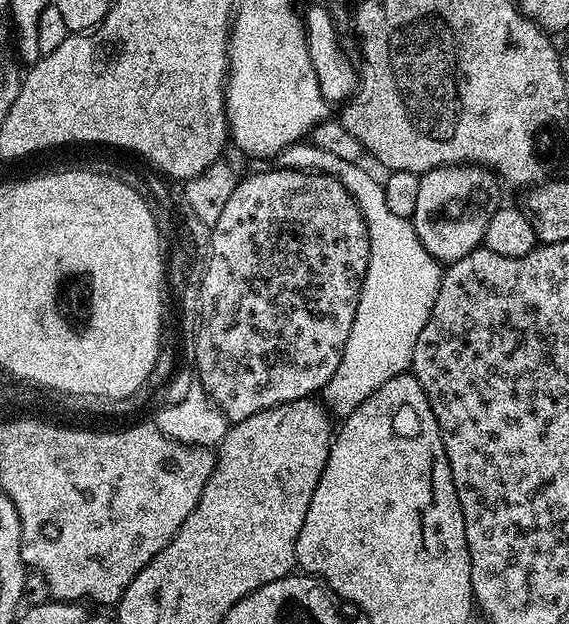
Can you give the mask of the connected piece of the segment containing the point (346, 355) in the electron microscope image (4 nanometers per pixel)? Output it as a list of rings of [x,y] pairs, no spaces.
[[[310,140],[293,142],[277,155],[276,162],[287,170],[313,170],[316,174],[332,174],[340,179],[356,200],[368,228],[368,272],[362,281],[356,320],[352,320],[352,332],[344,344],[336,372],[320,391],[321,401],[344,420],[357,406],[364,404],[380,384],[388,384],[392,376],[411,369],[416,340],[420,332],[424,332],[424,324],[428,324],[440,292],[444,266],[424,248],[420,236],[416,236],[413,221],[390,211],[382,182],[361,170],[358,162],[343,160]]]

